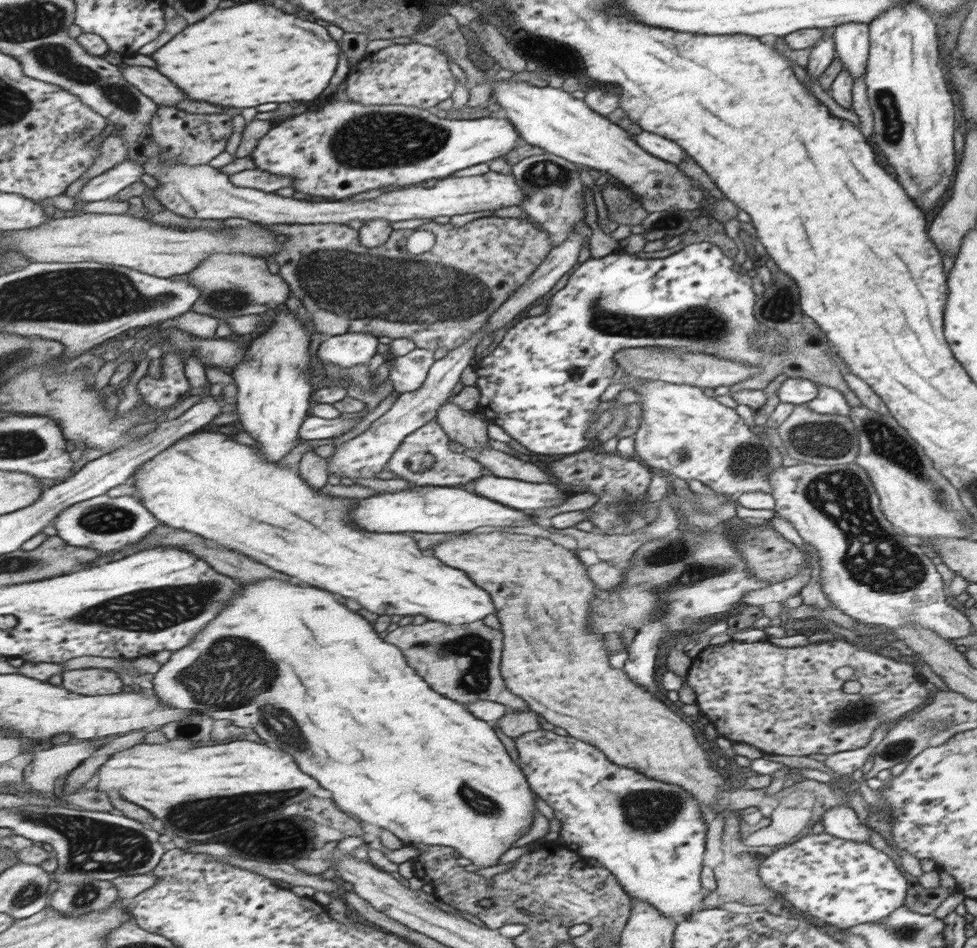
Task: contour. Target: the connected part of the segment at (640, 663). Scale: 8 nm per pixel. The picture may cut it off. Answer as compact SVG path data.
M654 620L652 624L646 624L636 634L634 644L626 646L630 656L626 660L628 676L636 680L636 684L644 684L644 688L655 688L656 654L658 654L658 642L664 636L664 626L660 620Z

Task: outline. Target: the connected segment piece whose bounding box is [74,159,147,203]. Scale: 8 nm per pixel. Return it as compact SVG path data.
M126 160L116 168L93 178L75 196L76 201L100 202L116 197L122 190L142 180L145 166L137 160Z

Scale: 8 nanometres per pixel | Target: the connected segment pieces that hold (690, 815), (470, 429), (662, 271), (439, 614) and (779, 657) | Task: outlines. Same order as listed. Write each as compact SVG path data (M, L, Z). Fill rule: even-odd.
M540 728L517 736L514 744L520 768L524 769L532 790L548 803L561 822L556 836L565 843L578 844L578 854L594 858L603 868L608 868L629 897L648 902L665 917L676 921L688 917L694 906L706 898L700 886L706 826L700 820L701 808L695 796L677 784L654 780L636 769L614 764L595 745L570 735L561 736Z
M446 402L446 404L440 408L439 415L436 421L440 424L440 427L444 430L444 433L450 440L459 442L466 446L466 452L476 450L484 450L484 447L488 447L488 422L475 418L471 411L464 411L460 406L452 404L452 402Z
M710 242L686 245L681 251L664 258L640 258L621 248L602 258L590 257L576 268L568 278L566 285L549 299L550 303L548 303L545 313L534 317L526 316L510 328L496 348L478 362L478 368L475 370L478 374L477 388L481 393L478 408L480 410L490 408L492 412L500 412L500 414L492 414L492 412L483 412L483 414L490 418L493 424L502 427L504 432L516 440L518 444L522 444L524 448L527 448L531 453L536 453L536 455L574 455L580 453L580 450L584 450L592 442L592 439L586 438L586 433L596 421L594 416L598 414L598 406L600 406L598 398L610 386L610 382L613 382L613 378L606 378L606 372L602 372L602 368L612 362L612 354L616 354L616 350L634 347L679 347L686 348L694 353L713 354L726 360L741 360L749 366L760 365L760 360L762 360L762 349L751 343L751 340L761 332L762 327L757 318L754 318L756 294L752 290L752 278L748 274L734 270L734 262L728 256L724 256L718 246L714 246Z
M201 430L197 431L194 435L186 436L179 441L176 441L173 445L170 445L166 452L158 454L154 460L146 462L136 474L134 474L131 482L134 482L135 488L140 494L141 501L164 523L170 527L176 529L183 529L210 541L218 542L222 547L228 547L229 549L242 552L247 554L249 557L256 559L258 562L267 564L280 572L286 572L290 576L296 576L300 578L300 582L306 582L308 585L320 586L320 588L336 592L336 594L342 594L342 596L348 596L348 598L354 598L354 600L360 600L360 604L374 612L374 614L400 614L400 616L416 616L416 614L422 614L426 616L428 620L440 620L440 622L446 624L466 624L475 623L476 620L482 620L484 616L488 614L496 614L494 612L495 604L492 604L491 596L487 589L478 588L475 581L472 582L471 577L465 572L460 572L460 569L450 568L451 565L442 564L443 561L437 558L430 558L430 556L424 556L422 550L418 546L418 543L413 540L412 535L406 532L396 532L396 534L386 534L386 532L368 532L368 530L362 530L358 524L352 522L353 516L351 510L355 510L355 504L359 502L361 498L343 498L330 496L328 494L322 494L322 490L317 489L314 485L311 485L304 478L300 468L290 468L290 466L282 466L280 462L266 462L266 456L256 450L256 447L252 447L248 444L240 444L236 442L232 436L226 436L226 434L220 434L220 432L214 432L214 430Z
M828 638L821 640L814 644L801 647L780 647L773 645L770 641L744 642L731 639L723 645L708 646L704 651L693 658L693 663L689 668L687 684L696 693L695 704L698 705L700 714L704 715L710 723L713 723L717 732L726 740L733 743L745 742L755 746L763 753L780 754L780 756L808 756L809 754L836 754L837 752L844 752L848 750L856 750L867 746L870 742L872 732L876 730L881 724L892 724L896 722L896 718L900 718L902 714L908 714L910 710L924 706L928 700L928 691L924 688L925 682L920 682L914 674L914 668L910 664L902 664L896 662L895 659L884 658L881 654L875 652L868 652L862 650L858 646L852 646L848 642L840 642L838 638ZM842 666L852 666L856 668L856 675L854 681L860 682L862 688L856 693L846 693L842 691L844 682L840 678L836 678L836 670Z

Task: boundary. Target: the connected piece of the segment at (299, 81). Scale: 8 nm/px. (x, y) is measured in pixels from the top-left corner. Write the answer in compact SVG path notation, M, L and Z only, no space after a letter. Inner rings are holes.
M248 2L218 10L206 20L192 24L170 44L160 48L152 58L158 60L158 70L172 78L190 100L212 102L218 106L254 108L268 102L316 100L322 96L340 66L340 44L319 20L302 20L294 14L278 10L276 6Z

